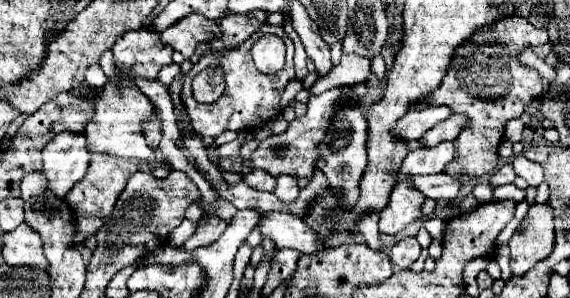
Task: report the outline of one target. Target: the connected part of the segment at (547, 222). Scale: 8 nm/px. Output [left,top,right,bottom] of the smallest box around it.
[510,204,554,276]

